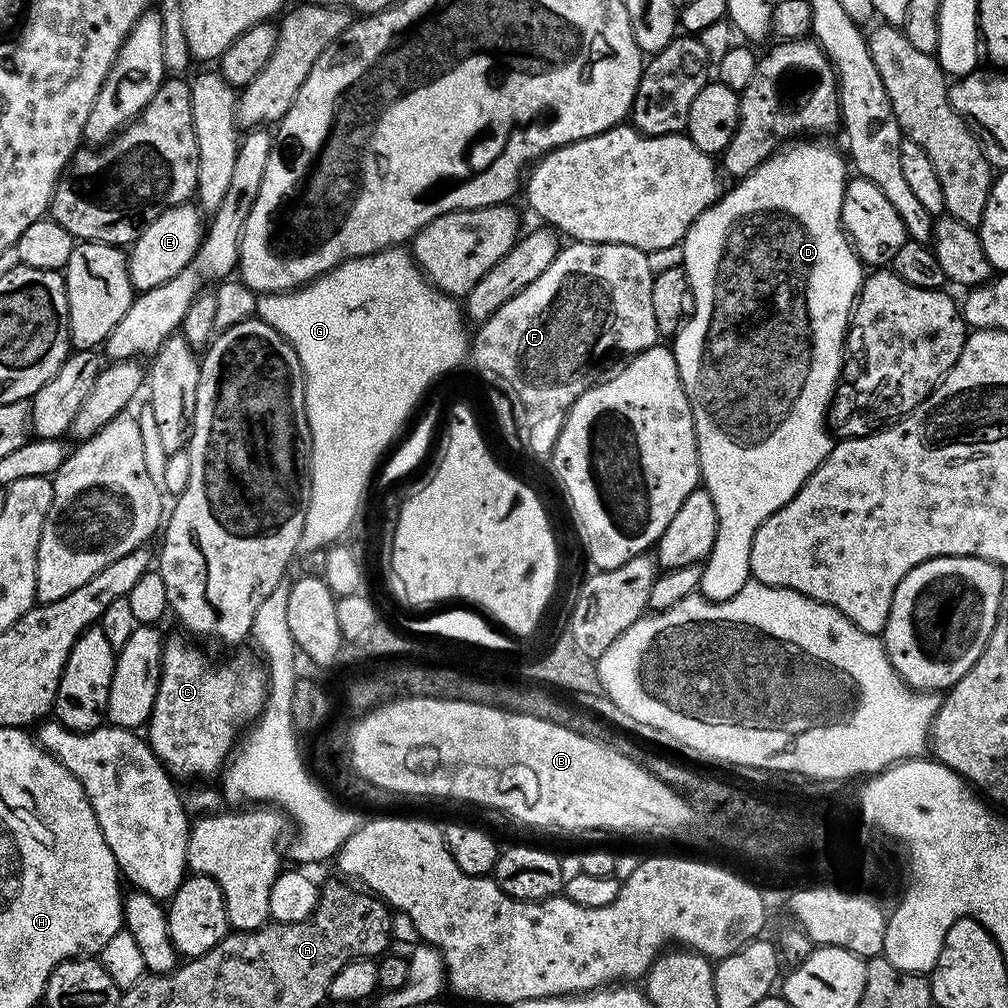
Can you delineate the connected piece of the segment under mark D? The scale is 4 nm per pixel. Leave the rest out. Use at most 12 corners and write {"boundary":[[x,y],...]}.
{"boundary":[[792,142],[692,223],[674,337],[718,514],[699,595],[834,443],[866,268]]}

